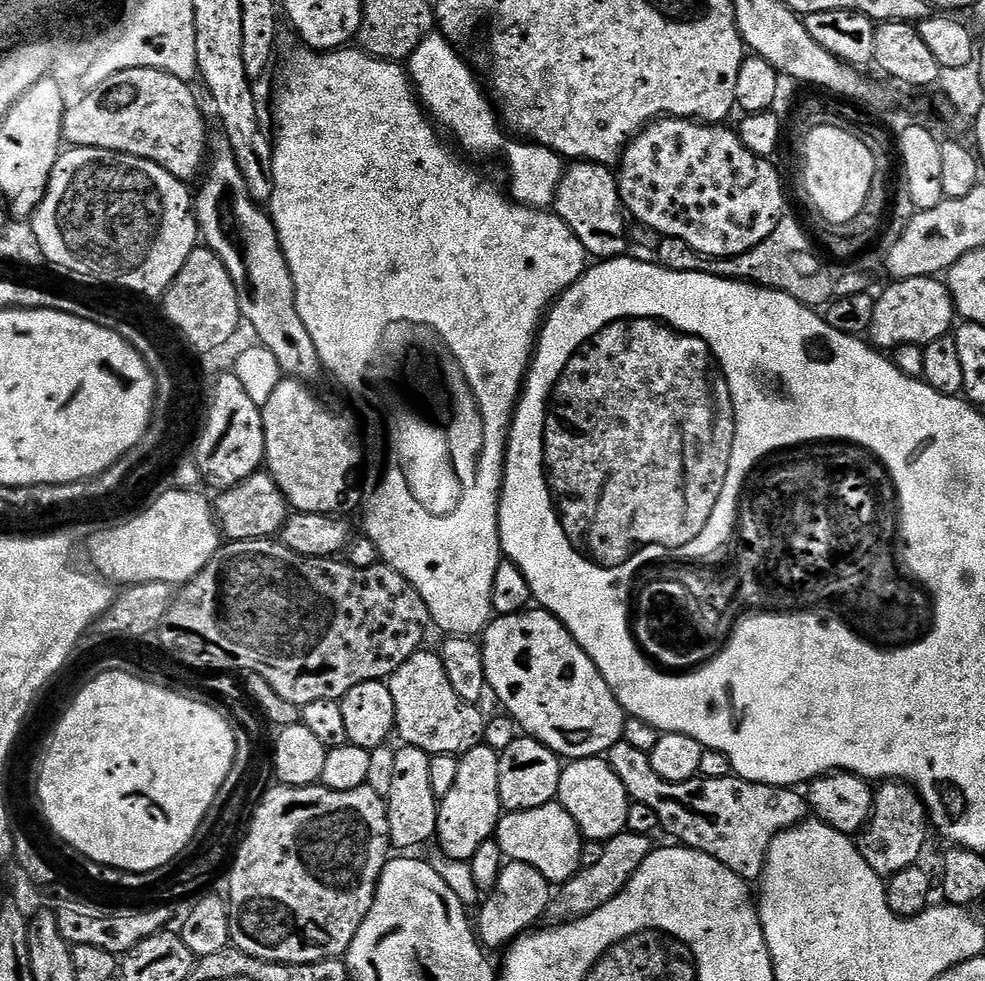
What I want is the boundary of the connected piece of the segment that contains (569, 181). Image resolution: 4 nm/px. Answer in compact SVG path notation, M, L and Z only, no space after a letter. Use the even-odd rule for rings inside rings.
M589 160L569 163L556 191L554 211L574 230L584 251L597 261L614 260L625 255L628 236L624 233L626 212L620 202L620 182L609 165L595 164Z

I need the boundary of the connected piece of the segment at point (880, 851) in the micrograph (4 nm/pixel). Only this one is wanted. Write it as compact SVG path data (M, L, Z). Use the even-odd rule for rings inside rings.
M898 780L881 783L875 789L872 802L872 816L858 836L858 847L866 866L881 878L891 878L902 870L913 867L924 852L928 840L930 824L928 811L920 800L920 795L910 784Z

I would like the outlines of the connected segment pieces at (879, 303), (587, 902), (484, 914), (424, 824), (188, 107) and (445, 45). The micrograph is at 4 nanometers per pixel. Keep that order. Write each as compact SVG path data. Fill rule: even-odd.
M935 276L906 278L889 283L884 293L876 296L870 340L877 349L895 350L908 345L923 346L953 331L956 307L948 293L947 283Z
M627 830L619 832L614 838L603 841L605 849L603 859L589 868L581 867L576 875L571 876L565 884L559 885L557 894L554 896L554 908L561 912L561 917L575 918L585 916L598 906L606 906L610 898L614 898L630 882L630 878L640 869L642 862L653 851L653 841L646 836L639 836Z
M508 862L500 870L496 889L487 893L488 900L479 905L478 939L485 949L503 949L517 936L523 936L533 927L532 924L547 908L550 908L550 885L548 880L534 866ZM485 902L485 904L484 904ZM484 904L484 905L483 905ZM532 924L532 925L531 925Z
M400 746L395 749L394 774L390 783L388 821L390 822L390 844L396 848L420 848L436 834L438 822L438 798L430 786L430 762L432 756L417 748Z
M126 69L90 90L78 106L64 109L63 143L73 148L101 148L160 164L174 178L192 182L201 175L210 156L210 135L204 112L192 93L193 85L158 69Z
M431 34L407 59L406 71L425 113L445 133L448 131L450 135L456 136L457 149L465 148L472 156L492 156L504 148L505 129L501 117L486 88L484 93L479 78L472 73L471 66L452 48L455 48L453 41L447 36Z

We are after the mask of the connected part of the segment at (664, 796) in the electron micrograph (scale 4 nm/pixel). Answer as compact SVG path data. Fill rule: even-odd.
M625 742L615 744L606 754L606 759L608 765L614 770L614 774L622 778L622 786L626 786L629 797L642 806L650 806L650 810L658 814L660 828L668 831L676 839L673 841L679 842L685 848L693 848L710 854L710 858L718 858L722 866L734 870L734 874L738 874L749 882L761 879L764 861L768 859L768 851L774 838L787 828L794 828L804 823L810 816L807 799L801 793L799 796L796 793L799 791L795 787L779 788L773 784L755 784L749 780L741 780L732 774L713 780L697 778L681 784L671 784L658 778L658 774L654 774L649 753L636 750Z

